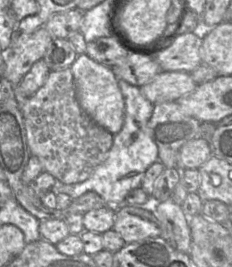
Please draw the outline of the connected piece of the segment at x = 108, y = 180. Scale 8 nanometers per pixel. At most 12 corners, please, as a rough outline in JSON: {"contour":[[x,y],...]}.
{"contour":[[122,79],[125,119],[87,180],[51,191],[92,191],[118,208],[140,187],[158,148],[147,126],[154,104]]}

